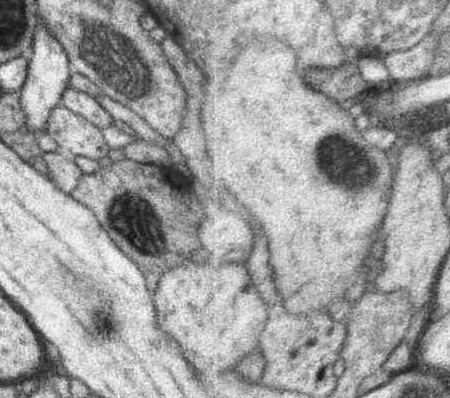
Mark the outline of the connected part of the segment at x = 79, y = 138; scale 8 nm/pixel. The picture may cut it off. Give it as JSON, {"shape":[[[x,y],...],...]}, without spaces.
{"shape":[[[66,107],[53,108],[45,132],[67,155],[98,160],[107,156],[110,150],[101,128]]]}

